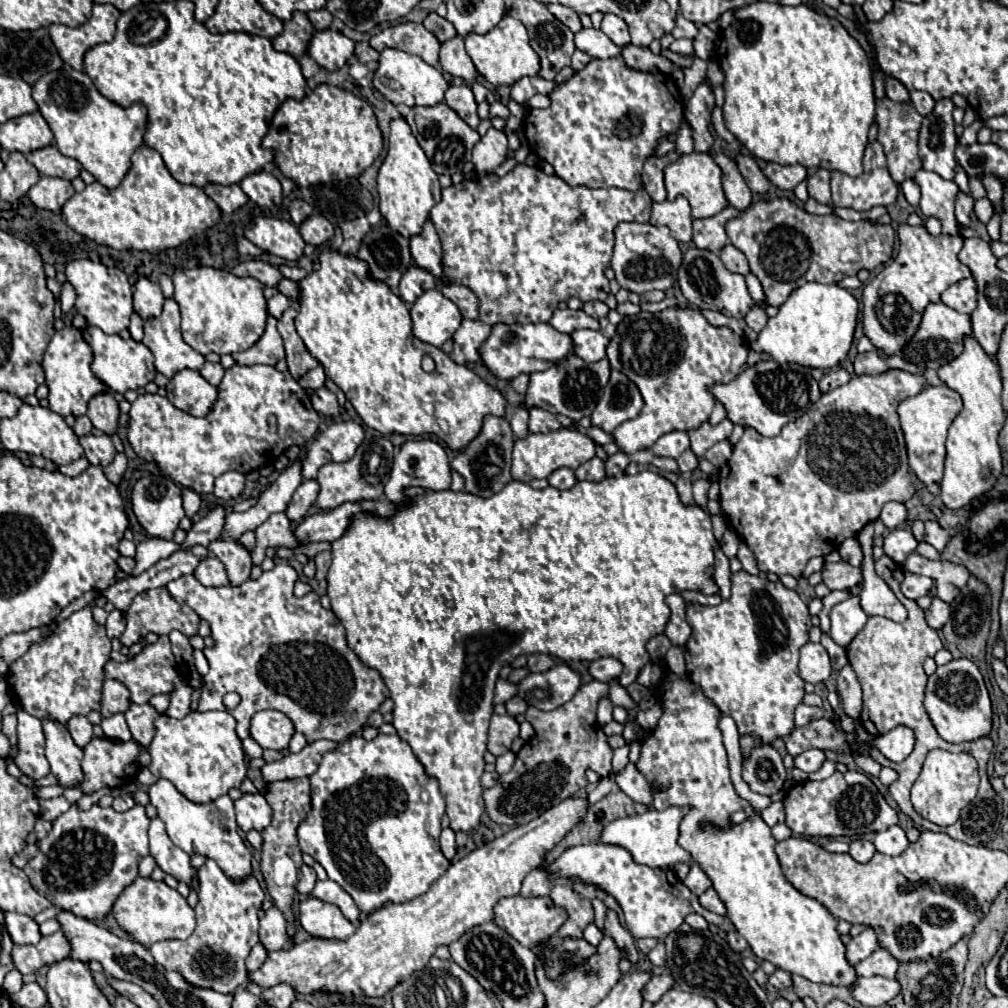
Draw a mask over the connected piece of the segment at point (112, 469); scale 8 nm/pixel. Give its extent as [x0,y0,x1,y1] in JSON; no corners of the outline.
[105,452,127,484]

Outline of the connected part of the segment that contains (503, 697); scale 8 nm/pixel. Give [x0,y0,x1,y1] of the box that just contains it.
[493,680,515,704]

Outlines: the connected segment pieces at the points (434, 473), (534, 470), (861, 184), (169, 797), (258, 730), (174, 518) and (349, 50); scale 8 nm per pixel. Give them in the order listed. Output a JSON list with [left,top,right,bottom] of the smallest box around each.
[[384,440,451,502],[511,428,595,482],[831,140,899,212],[149,780,251,882],[249,710,295,750],[131,474,185,540],[307,30,355,70]]

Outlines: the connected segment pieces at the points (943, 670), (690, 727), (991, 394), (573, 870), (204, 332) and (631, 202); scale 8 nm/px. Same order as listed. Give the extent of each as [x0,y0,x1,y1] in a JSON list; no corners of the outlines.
[[923,658,991,742],[635,668,857,986],[937,336,1007,510],[541,844,725,940],[173,266,267,354],[431,162,651,324]]

